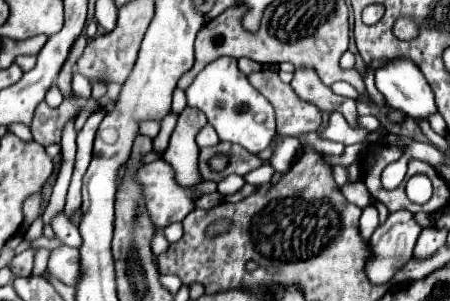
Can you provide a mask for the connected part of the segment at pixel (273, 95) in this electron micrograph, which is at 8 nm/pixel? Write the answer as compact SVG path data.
M259 71L249 75L249 83L273 105L277 117L277 133L299 135L317 131L321 125L321 111L303 103L293 87L283 83L273 71Z

